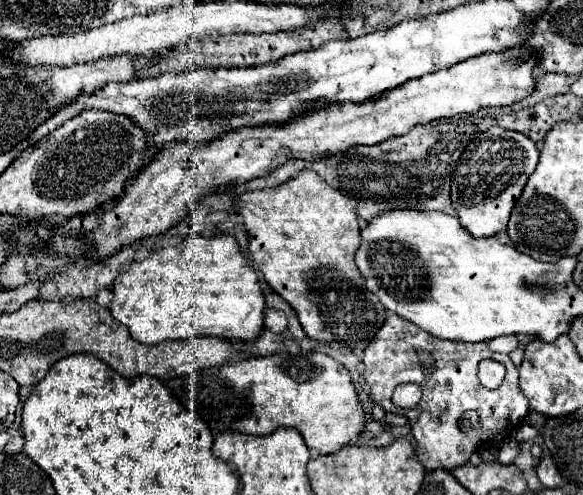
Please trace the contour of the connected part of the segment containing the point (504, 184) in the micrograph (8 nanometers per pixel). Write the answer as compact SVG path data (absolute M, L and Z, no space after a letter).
M490 127L486 133L474 137L468 149L460 155L452 173L452 205L458 211L458 219L464 229L476 239L492 237L506 229L512 207L520 197L528 177L538 165L536 145L522 133L502 127Z

